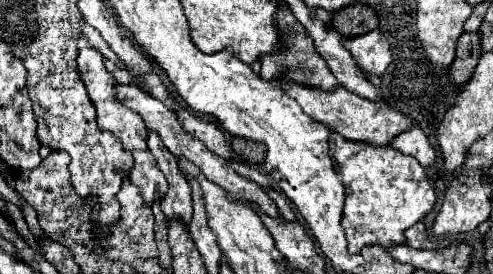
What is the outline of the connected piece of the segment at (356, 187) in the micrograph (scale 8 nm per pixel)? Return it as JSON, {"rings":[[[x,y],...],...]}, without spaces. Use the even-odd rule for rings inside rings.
{"rings":[[[333,131],[330,132],[329,149],[346,188],[342,228],[346,232],[348,252],[358,254],[364,244],[380,244],[384,248],[404,244],[404,230],[422,220],[436,202],[434,188],[420,162],[392,146],[352,142]]]}

